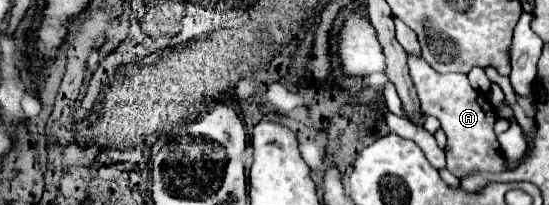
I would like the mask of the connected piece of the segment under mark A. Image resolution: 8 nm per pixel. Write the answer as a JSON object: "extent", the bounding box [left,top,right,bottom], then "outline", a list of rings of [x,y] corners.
{"extent":[407,54,509,178],"outline":[[[407,54],[407,64],[423,112],[435,116],[441,122],[443,132],[447,134],[447,146],[445,146],[447,168],[457,178],[465,176],[473,168],[481,168],[489,172],[507,170],[509,164],[503,158],[499,142],[495,140],[495,132],[493,132],[493,124],[497,120],[495,108],[485,96],[481,96],[475,88],[471,88],[467,76],[459,72],[439,74],[433,68],[429,68],[421,56],[413,56],[413,54]]]}

